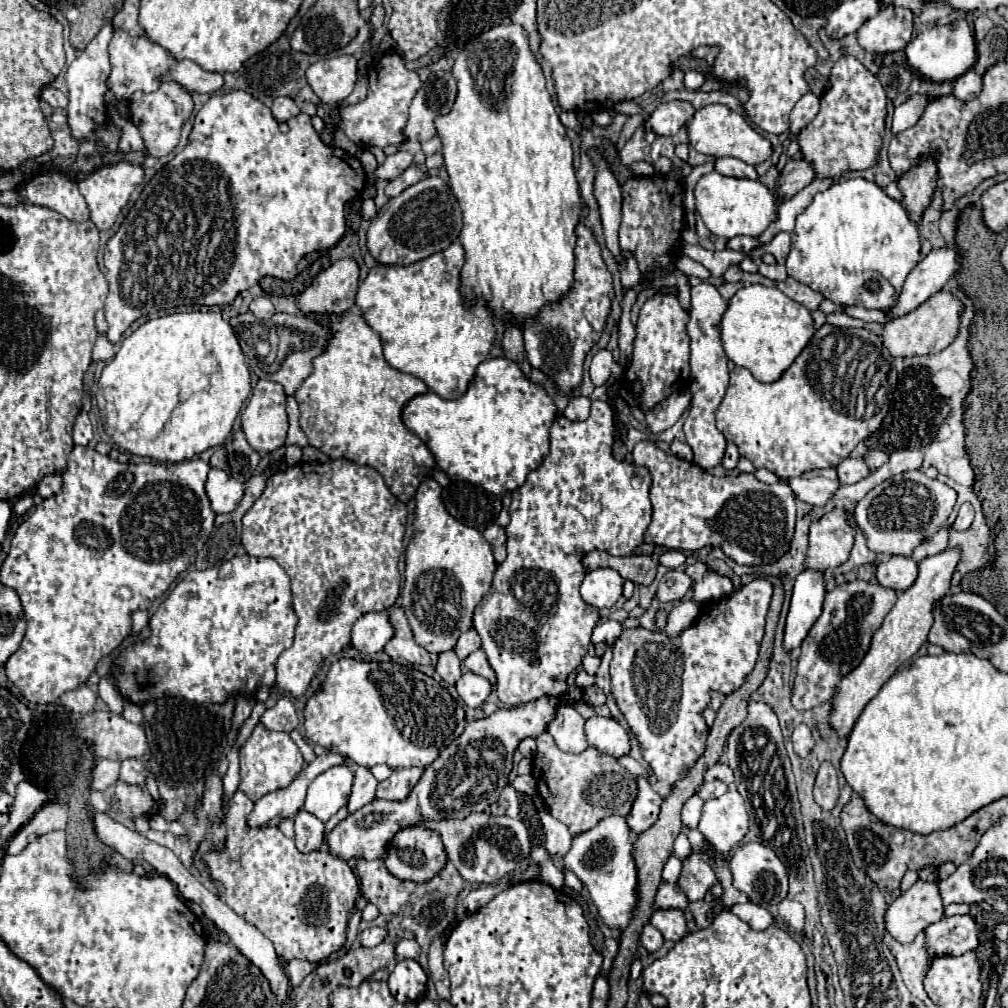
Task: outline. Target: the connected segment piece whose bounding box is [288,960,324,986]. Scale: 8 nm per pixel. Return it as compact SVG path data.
M292 960L288 962L288 976L290 976L290 986L298 986L310 972L314 972L320 964L324 962L308 962L308 960Z

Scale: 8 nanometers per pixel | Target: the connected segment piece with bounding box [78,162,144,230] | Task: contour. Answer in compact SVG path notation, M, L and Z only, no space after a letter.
M120 162L116 166L104 166L90 178L82 180L80 194L90 208L90 220L98 230L108 230L120 210L126 206L132 190L142 182L142 166Z

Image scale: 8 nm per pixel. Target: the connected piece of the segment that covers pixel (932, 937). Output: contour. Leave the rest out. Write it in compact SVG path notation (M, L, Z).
M950 916L930 924L926 930L928 956L960 956L968 950L976 950L980 944L978 924L972 916Z

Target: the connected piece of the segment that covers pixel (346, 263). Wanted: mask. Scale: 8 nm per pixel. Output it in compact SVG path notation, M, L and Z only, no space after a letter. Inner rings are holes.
M338 260L324 272L320 272L314 282L298 298L298 308L304 314L342 314L354 310L358 290L358 264L354 260Z

